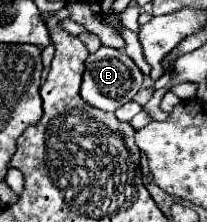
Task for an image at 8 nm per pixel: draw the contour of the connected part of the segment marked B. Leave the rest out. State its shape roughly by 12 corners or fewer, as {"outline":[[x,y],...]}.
{"outline":[[122,50],[86,58],[80,96],[116,112],[144,74]]}

